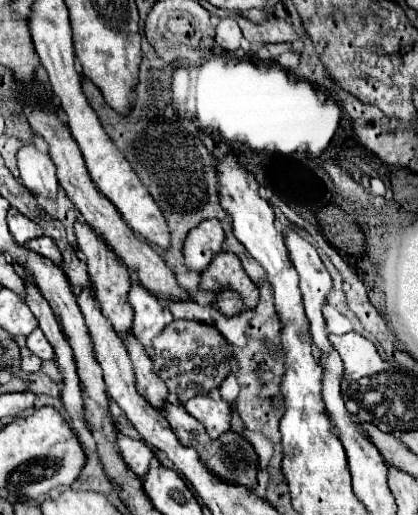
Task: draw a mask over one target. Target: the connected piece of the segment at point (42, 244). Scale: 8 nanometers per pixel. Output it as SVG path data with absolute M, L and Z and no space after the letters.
M37 237L37 239L31 239L31 241L27 243L27 247L29 247L31 251L35 251L35 253L47 257L47 259L51 259L55 265L61 263L61 251L59 251L55 239L51 239L51 237Z

